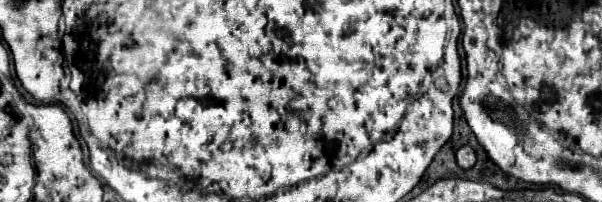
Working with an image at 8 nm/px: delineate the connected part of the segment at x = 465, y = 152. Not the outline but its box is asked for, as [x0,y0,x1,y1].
[456,146,476,168]

